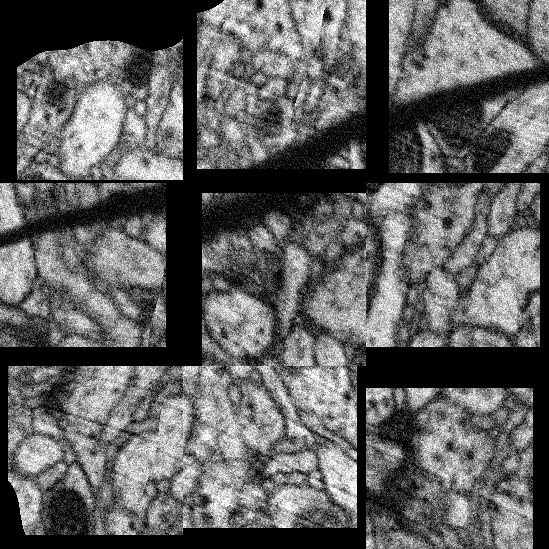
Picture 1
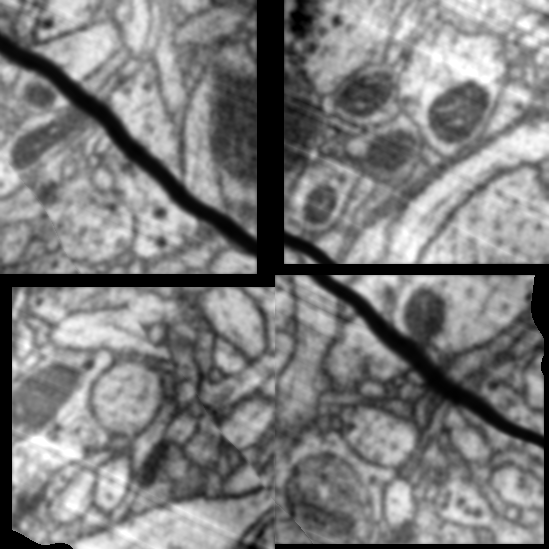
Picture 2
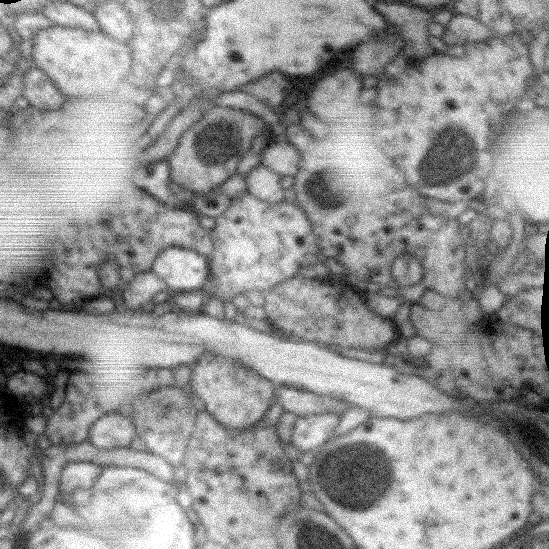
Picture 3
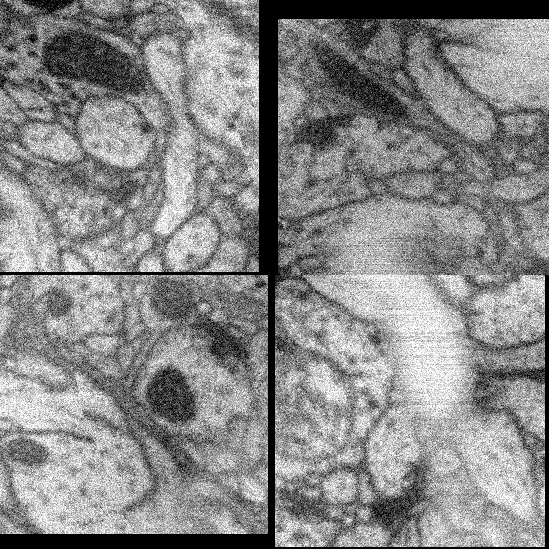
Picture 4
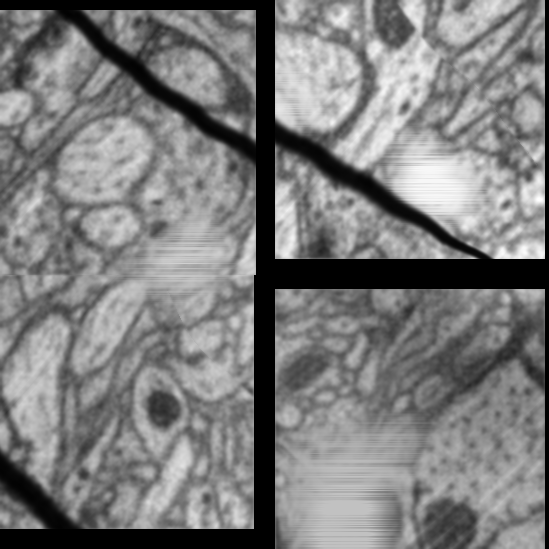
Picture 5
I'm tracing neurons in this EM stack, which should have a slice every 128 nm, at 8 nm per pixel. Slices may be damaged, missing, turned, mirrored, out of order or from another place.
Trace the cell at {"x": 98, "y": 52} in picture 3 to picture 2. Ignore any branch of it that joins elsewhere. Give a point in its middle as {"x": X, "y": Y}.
{"x": 126, "y": 397}

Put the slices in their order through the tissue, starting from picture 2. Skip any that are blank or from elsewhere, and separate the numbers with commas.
2, 4, 5, 1, 3

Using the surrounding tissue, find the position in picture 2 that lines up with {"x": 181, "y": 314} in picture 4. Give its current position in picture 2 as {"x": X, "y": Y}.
{"x": 386, "y": 82}

